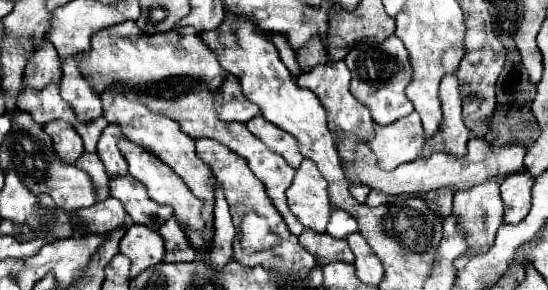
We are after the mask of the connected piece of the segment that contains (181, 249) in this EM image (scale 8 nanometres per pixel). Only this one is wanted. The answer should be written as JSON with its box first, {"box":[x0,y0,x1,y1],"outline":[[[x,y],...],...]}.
{"box":[158,219,196,263],"outline":[[[168,219],[160,229],[158,229],[160,237],[164,239],[164,261],[174,263],[174,261],[194,261],[196,259],[196,251],[188,245],[184,231],[180,229],[180,223],[176,219]]]}

